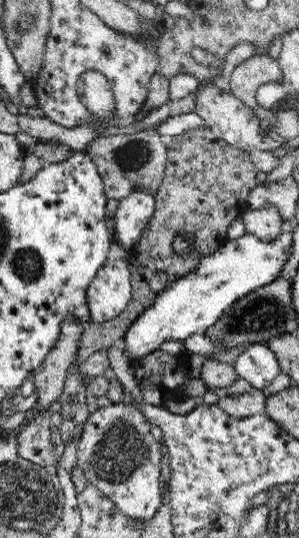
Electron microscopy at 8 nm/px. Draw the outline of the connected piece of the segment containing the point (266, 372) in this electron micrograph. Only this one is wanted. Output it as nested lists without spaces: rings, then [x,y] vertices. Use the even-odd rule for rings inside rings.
[[[263,343],[250,344],[235,361],[240,377],[256,389],[268,387],[281,372],[274,352]]]

